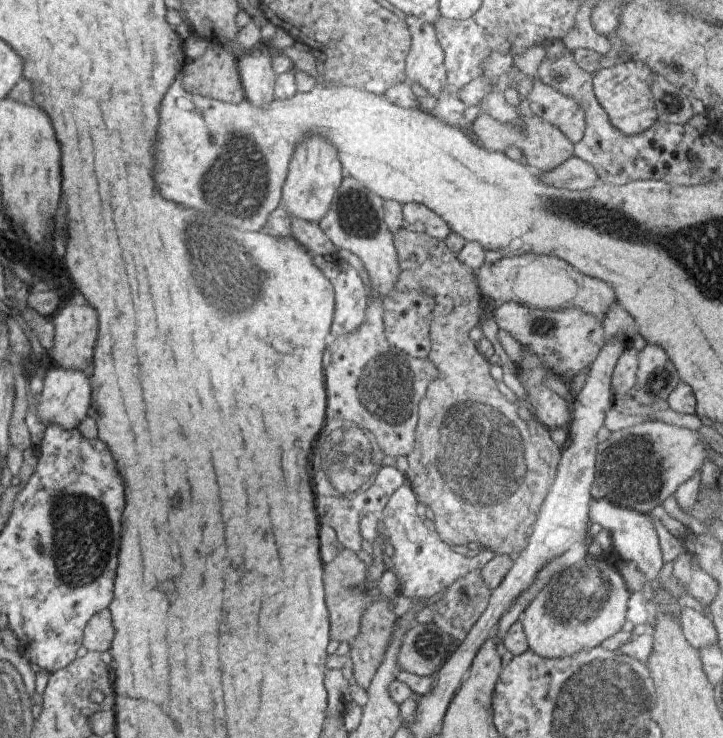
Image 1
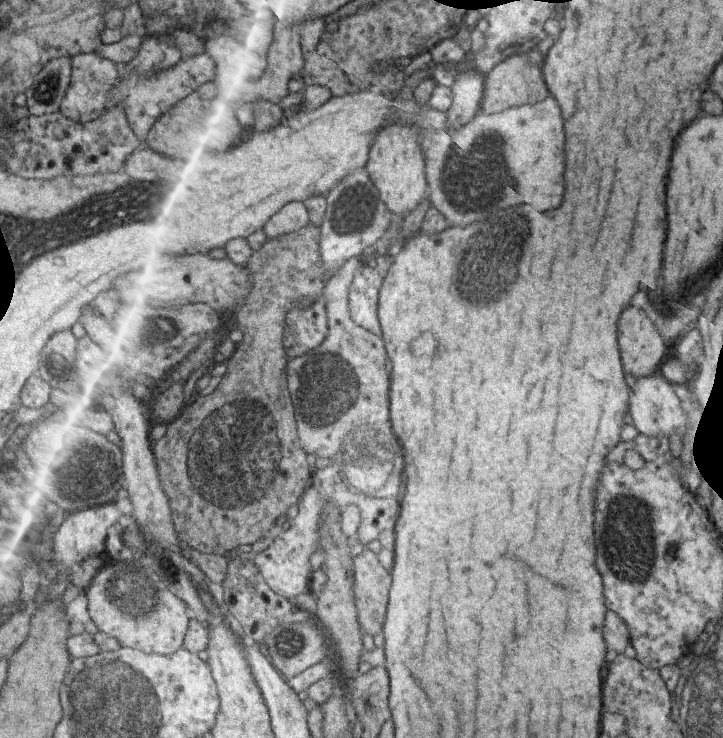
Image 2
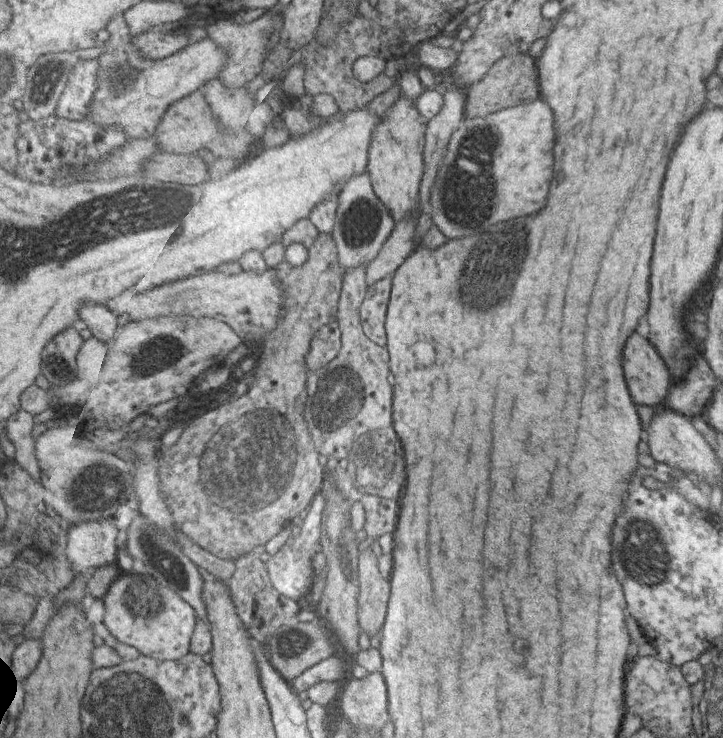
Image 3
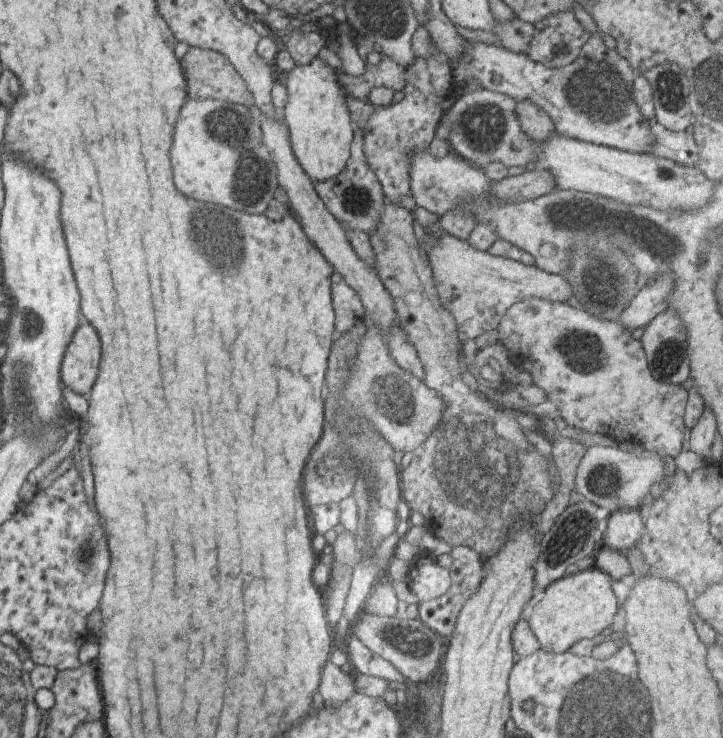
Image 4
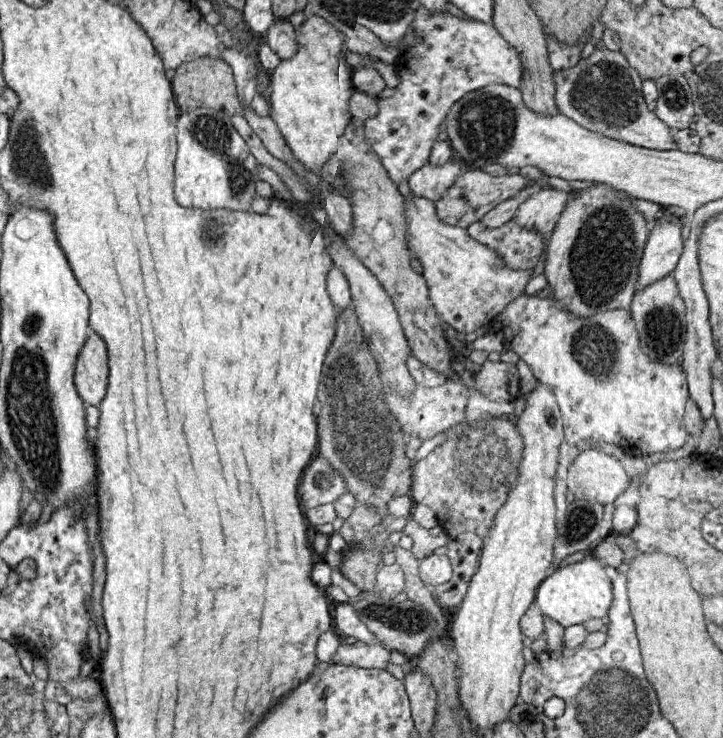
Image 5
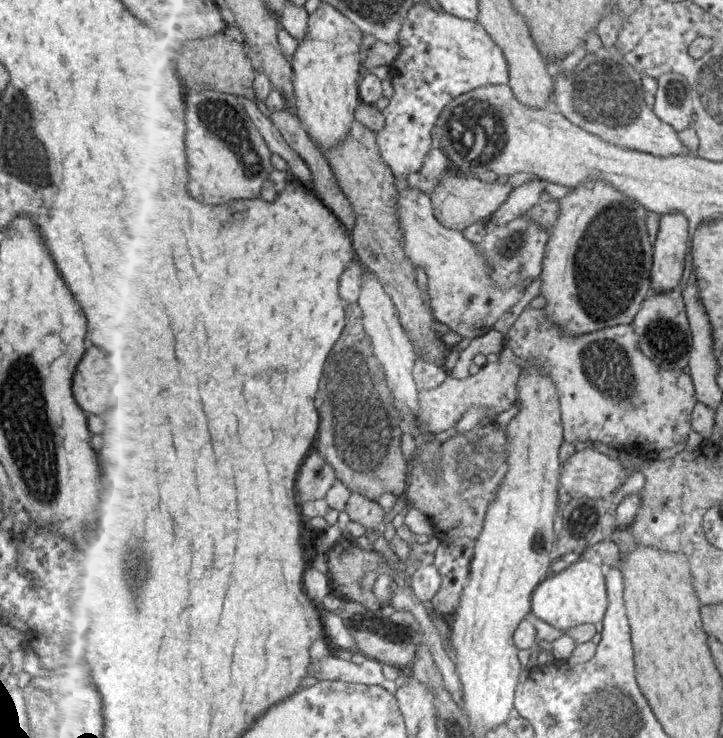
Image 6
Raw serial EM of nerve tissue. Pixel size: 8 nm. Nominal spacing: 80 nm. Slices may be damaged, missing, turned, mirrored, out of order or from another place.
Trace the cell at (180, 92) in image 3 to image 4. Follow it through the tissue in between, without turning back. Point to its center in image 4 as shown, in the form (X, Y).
(592, 100)

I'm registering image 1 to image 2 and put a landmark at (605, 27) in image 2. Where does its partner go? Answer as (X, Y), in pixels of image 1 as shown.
(121, 17)

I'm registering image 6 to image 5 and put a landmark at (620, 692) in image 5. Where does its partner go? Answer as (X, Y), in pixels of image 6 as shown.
(614, 703)

